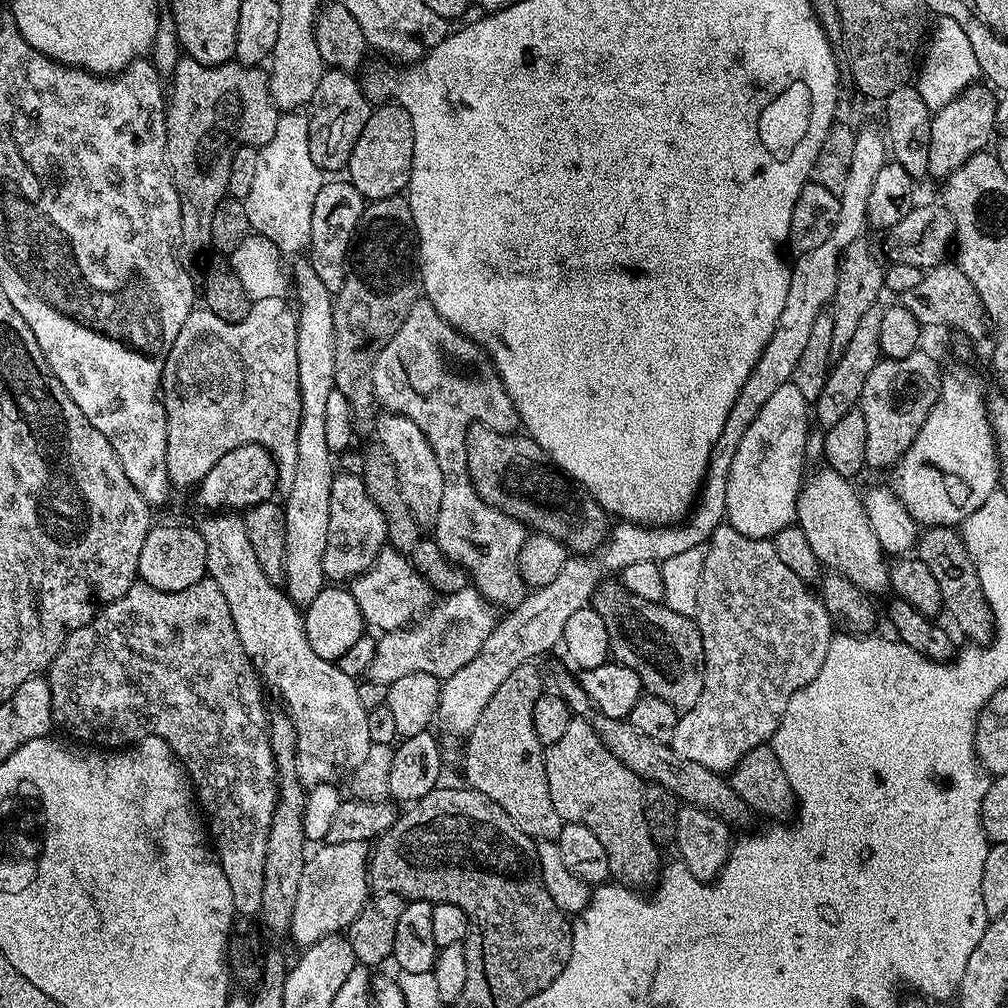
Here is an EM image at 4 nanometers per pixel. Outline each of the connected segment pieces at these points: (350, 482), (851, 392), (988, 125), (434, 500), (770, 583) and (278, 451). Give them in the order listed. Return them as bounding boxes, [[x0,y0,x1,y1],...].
[[324,475,388,582],[814,307,882,430],[928,82,998,177],[375,411,442,529],[671,522,834,774],[162,296,302,493]]

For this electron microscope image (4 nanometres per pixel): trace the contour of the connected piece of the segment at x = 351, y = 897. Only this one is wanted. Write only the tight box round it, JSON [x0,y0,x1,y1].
[290,842,370,950]

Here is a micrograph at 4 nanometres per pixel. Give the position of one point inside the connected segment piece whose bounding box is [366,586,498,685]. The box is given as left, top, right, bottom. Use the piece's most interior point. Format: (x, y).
(452, 632)

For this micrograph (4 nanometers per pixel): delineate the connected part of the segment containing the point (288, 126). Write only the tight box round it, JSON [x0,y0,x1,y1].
[243,112,324,256]

